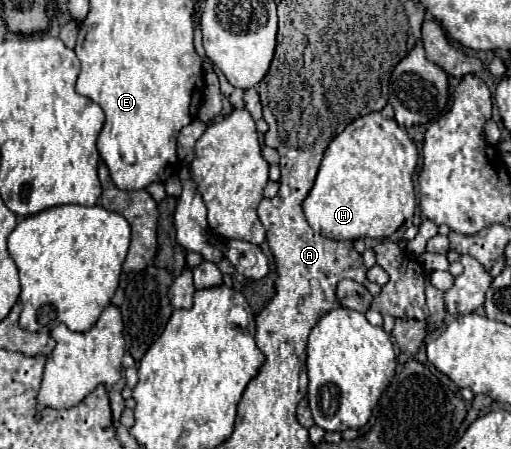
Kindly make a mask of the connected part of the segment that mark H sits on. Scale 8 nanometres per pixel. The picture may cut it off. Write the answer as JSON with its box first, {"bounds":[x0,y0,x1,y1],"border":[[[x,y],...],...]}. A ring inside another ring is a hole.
{"bounds":[303,113,419,239],"border":[[[369,113],[345,127],[329,147],[325,149],[317,179],[307,199],[303,201],[303,211],[309,225],[325,237],[333,239],[363,239],[363,237],[391,237],[399,227],[410,222],[413,225],[415,212],[415,185],[413,175],[419,155],[407,131],[397,125],[395,119],[385,119],[381,113]]]}

